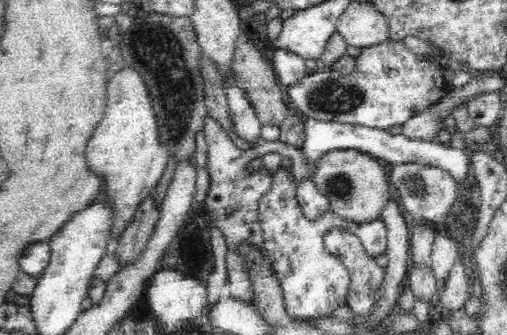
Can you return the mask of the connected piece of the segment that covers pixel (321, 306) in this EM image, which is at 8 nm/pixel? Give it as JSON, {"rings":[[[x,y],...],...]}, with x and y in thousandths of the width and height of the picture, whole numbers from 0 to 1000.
{"rings":[[[566,484],[535,516],[533,567],[513,591],[509,657],[517,678],[523,755],[544,830],[550,830],[564,928],[580,952],[637,949],[684,907],[690,815],[665,761],[643,746],[639,707],[651,687],[671,681],[698,699],[734,770],[757,758],[763,743],[763,681],[751,651],[732,654],[730,663],[694,663],[671,651],[657,627],[639,630],[627,651],[604,651],[586,594],[578,507]]]}

